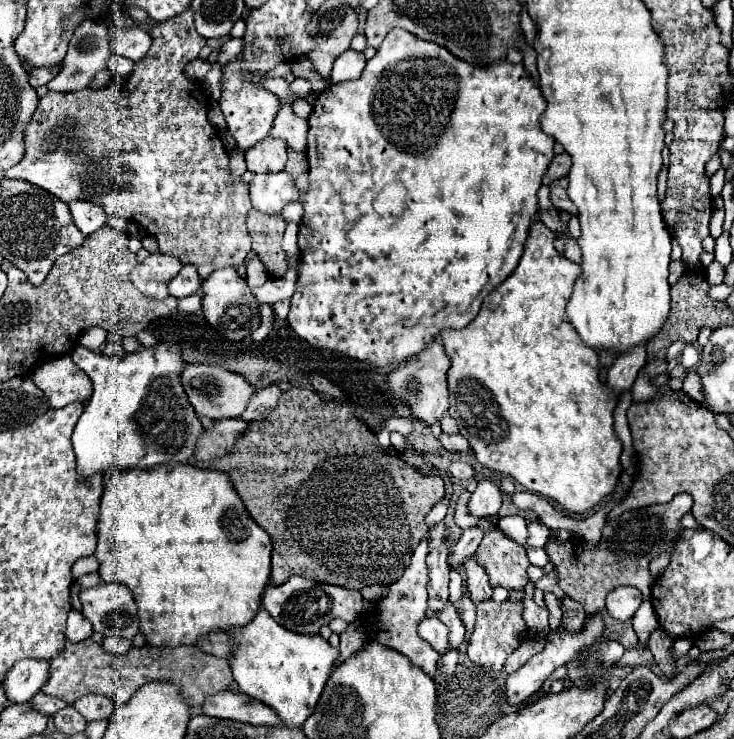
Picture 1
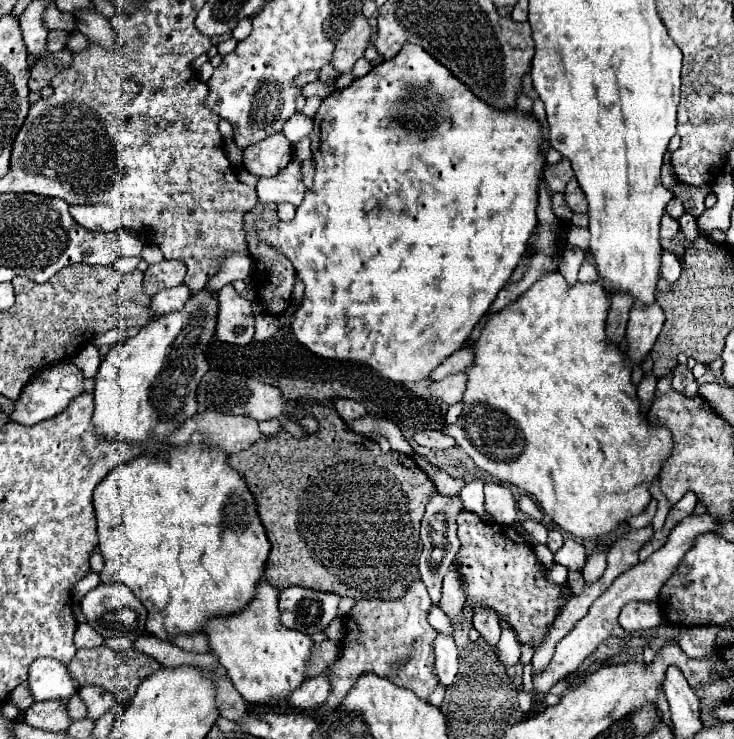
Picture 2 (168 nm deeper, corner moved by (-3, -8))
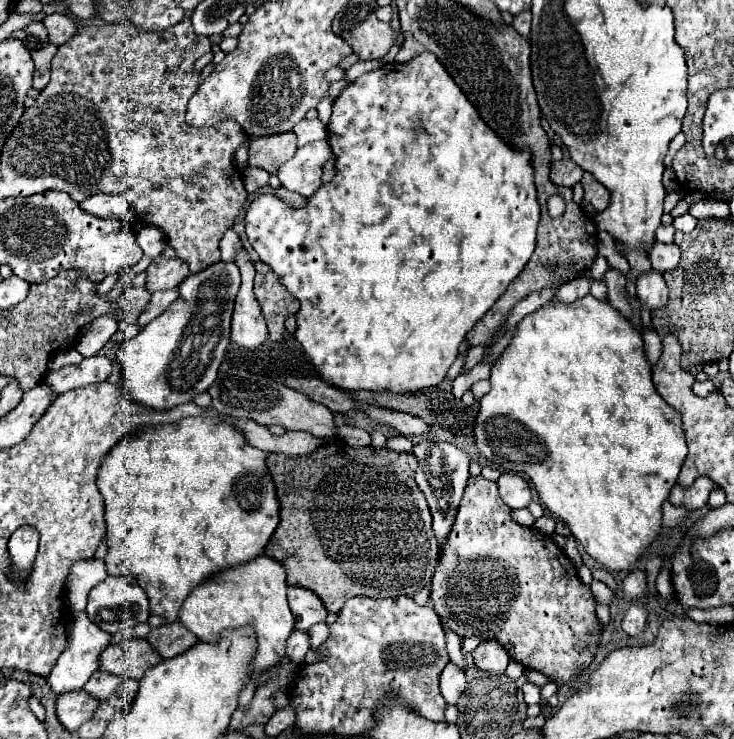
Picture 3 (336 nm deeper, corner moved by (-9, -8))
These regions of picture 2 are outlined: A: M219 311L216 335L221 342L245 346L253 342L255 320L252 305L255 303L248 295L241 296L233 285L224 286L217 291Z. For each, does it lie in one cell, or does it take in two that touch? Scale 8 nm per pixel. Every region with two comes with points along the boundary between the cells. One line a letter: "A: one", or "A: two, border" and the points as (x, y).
A: one

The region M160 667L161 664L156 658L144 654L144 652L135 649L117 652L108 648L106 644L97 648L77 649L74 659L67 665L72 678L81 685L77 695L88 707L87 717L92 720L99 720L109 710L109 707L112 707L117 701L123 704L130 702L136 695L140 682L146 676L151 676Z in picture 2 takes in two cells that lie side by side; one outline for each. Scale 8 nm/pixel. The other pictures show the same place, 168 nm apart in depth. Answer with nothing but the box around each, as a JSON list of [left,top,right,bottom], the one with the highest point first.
[[67,644,159,704],[77,685,117,720]]

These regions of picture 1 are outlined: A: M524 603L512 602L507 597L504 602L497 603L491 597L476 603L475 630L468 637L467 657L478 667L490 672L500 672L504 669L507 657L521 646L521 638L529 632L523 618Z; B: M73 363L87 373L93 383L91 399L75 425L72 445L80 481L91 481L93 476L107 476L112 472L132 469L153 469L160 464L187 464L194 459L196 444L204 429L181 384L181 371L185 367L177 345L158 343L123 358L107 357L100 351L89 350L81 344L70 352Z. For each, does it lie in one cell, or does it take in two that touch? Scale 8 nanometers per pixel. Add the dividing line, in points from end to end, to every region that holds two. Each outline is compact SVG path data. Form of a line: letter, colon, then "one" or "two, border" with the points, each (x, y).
A: one
B: one

